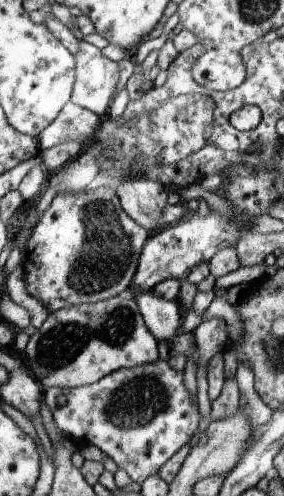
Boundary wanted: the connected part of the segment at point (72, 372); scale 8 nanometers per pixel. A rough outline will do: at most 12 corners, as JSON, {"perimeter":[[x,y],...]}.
{"perimeter":[[131,289],[50,313],[24,350],[43,387],[152,363]]}

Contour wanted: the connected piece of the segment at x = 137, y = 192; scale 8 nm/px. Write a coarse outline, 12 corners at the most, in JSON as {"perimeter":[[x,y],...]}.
{"perimeter":[[128,180],[115,191],[147,231],[165,227],[169,194],[157,181]]}

